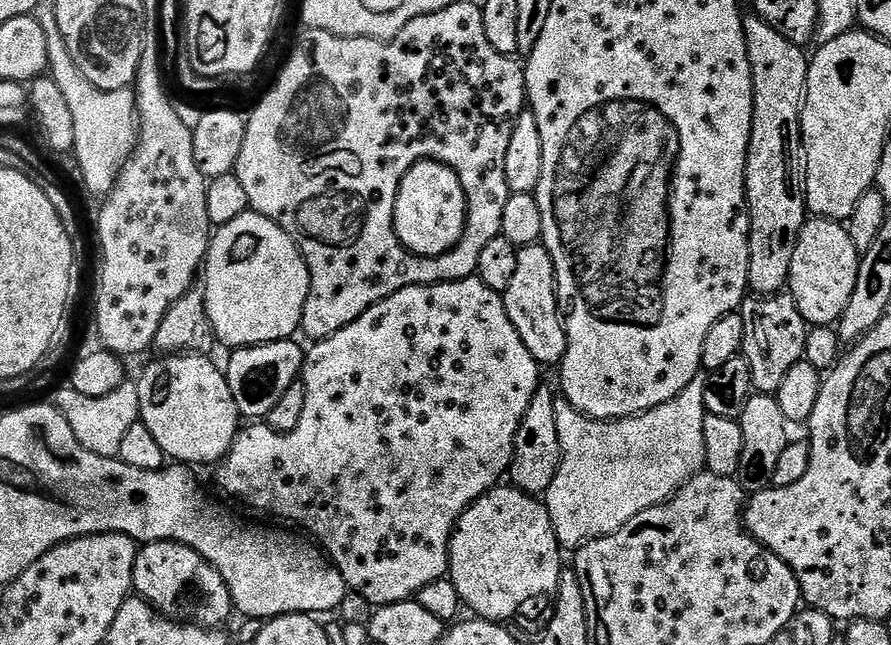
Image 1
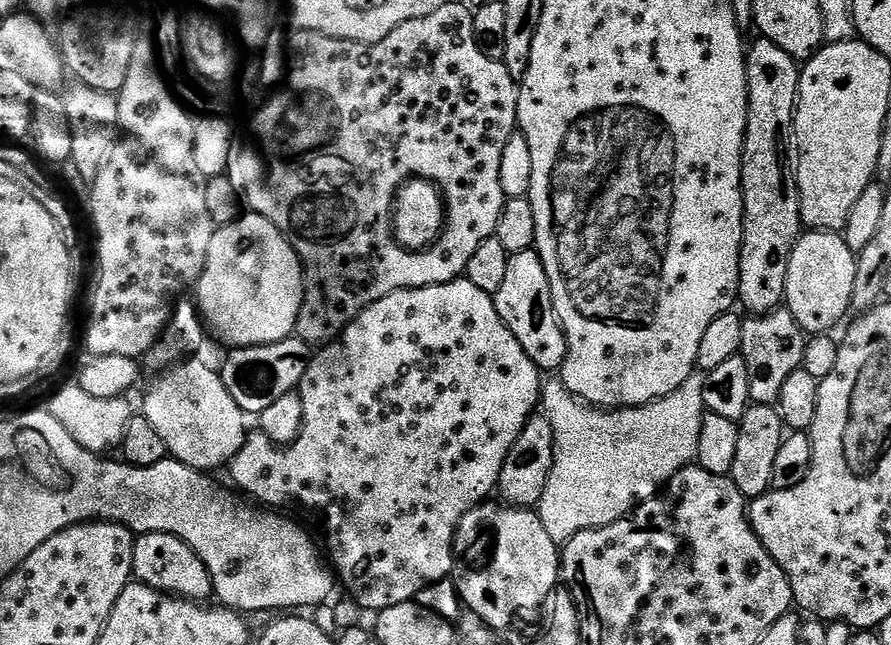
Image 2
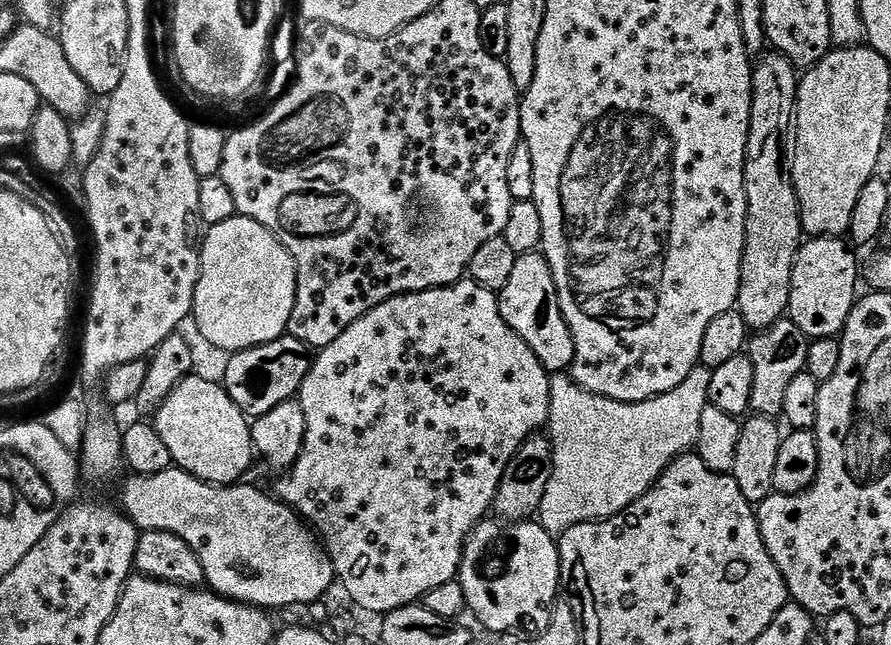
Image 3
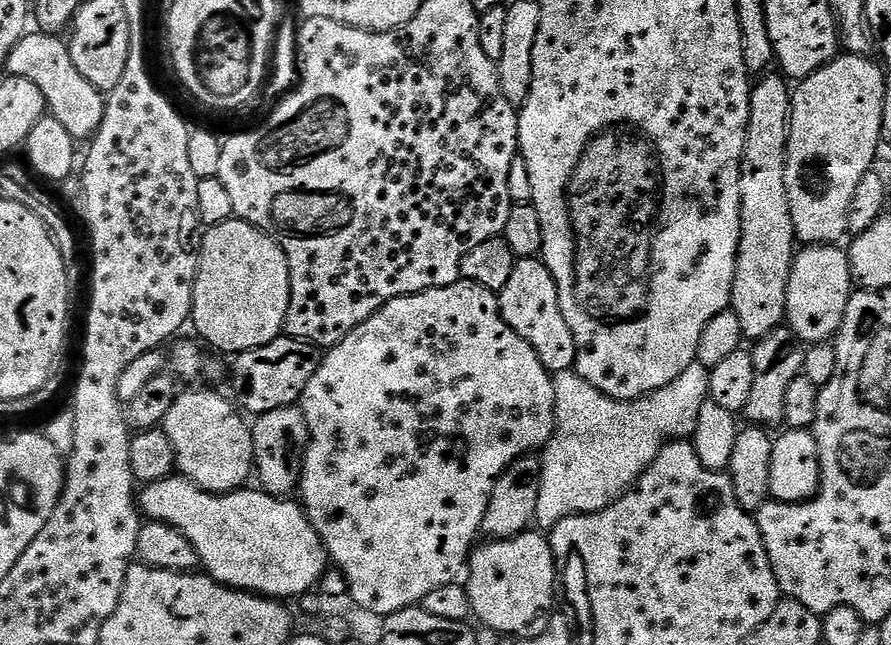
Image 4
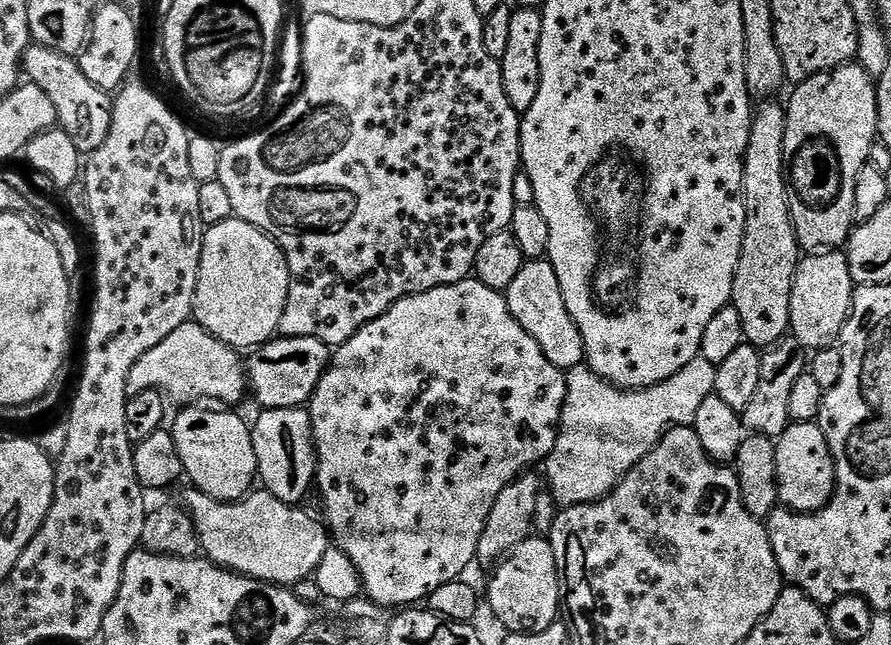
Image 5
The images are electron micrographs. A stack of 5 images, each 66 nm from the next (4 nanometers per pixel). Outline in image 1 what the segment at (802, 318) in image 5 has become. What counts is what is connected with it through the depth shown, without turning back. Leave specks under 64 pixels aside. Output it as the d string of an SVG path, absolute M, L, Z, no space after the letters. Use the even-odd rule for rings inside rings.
M823 218L805 219L800 237L796 239L786 285L805 324L832 326L839 321L850 302L850 294L854 292L861 255L843 223Z

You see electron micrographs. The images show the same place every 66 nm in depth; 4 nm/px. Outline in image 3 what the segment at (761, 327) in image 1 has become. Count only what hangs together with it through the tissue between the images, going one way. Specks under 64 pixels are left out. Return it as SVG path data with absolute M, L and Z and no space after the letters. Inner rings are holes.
M787 318L779 320L774 326L757 331L749 339L746 345L746 355L754 366L754 391L750 394L750 409L757 416L783 417L782 402L785 401L786 390L790 387L790 381L798 378L800 372L806 369L806 354L808 353L809 337L798 330L798 326Z

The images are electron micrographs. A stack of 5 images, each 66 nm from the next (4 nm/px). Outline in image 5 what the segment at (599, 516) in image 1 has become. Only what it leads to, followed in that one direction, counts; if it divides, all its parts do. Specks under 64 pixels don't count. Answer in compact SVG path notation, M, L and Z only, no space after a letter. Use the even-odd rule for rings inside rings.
M697 358L691 360L691 362L682 370L678 370L678 374L666 378L666 382L658 382L649 388L637 388L635 390L616 388L614 385L608 383L608 381L603 380L600 376L595 376L587 363L579 364L578 366L567 369L567 371L564 372L564 381L566 382L566 402L562 406L560 433L554 442L554 450L542 465L543 471L548 471L548 480L546 476L547 491L561 509L573 508L579 504L592 504L595 500L602 500L604 497L609 496L609 494L614 491L617 484L620 483L621 478L623 478L639 460L646 458L646 456L650 454L650 450L654 450L654 446L658 446L660 439L662 439L671 428L687 428L695 425L696 419L698 418L698 409L702 407L702 402L706 402L706 398L715 393L716 365L706 362L703 358Z

